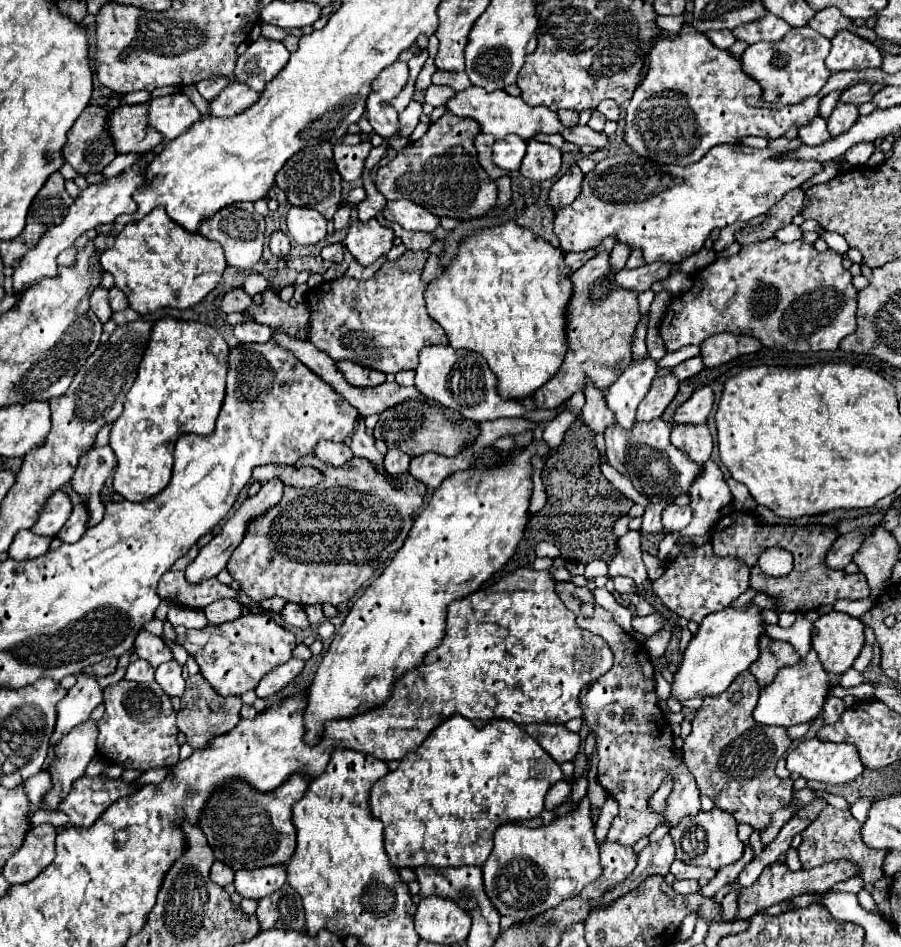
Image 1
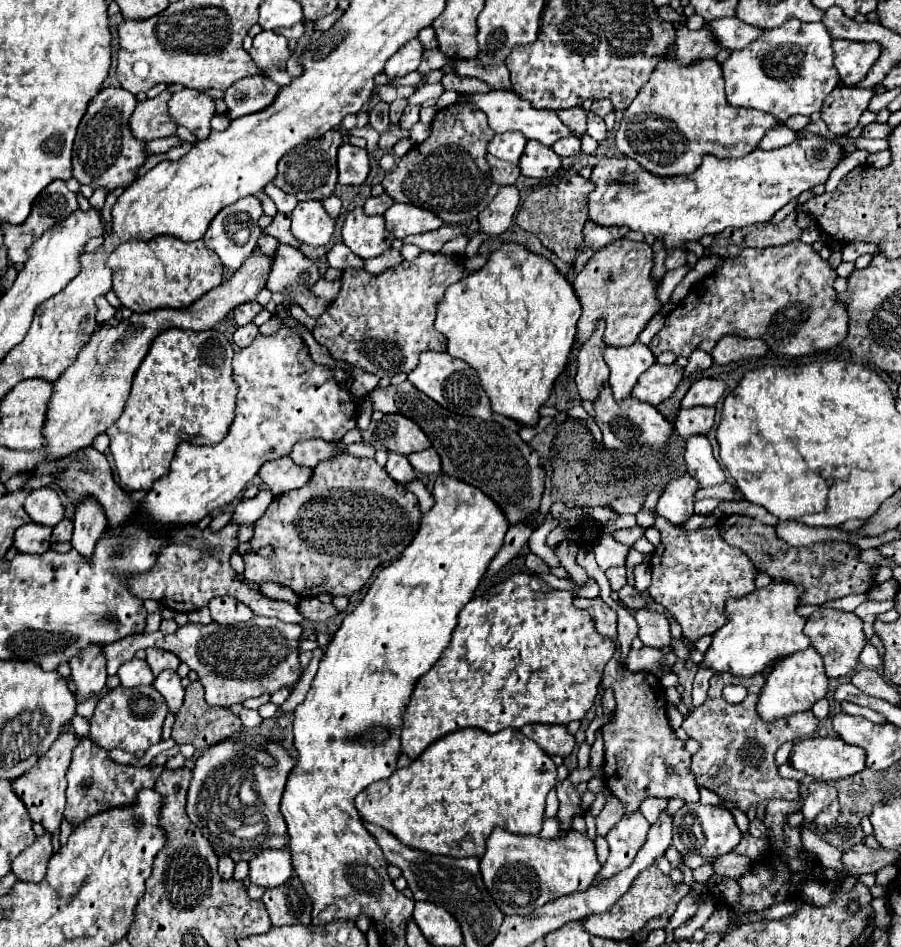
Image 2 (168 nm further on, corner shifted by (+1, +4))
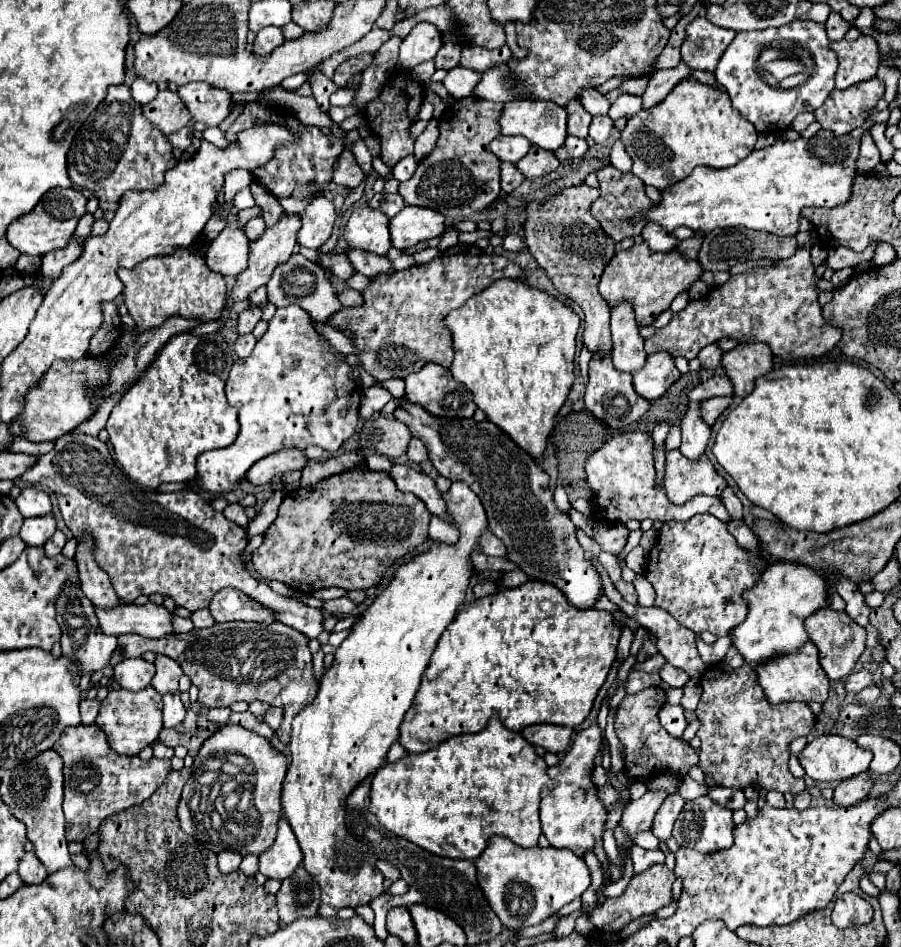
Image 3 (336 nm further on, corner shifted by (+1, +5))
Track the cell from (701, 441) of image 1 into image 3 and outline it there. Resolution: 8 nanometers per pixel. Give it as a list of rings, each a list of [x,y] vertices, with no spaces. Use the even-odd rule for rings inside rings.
[[[714,397],[714,399],[706,399],[700,403],[700,417],[704,419],[704,423],[714,425],[714,421],[718,419],[718,415],[732,403],[732,397]]]

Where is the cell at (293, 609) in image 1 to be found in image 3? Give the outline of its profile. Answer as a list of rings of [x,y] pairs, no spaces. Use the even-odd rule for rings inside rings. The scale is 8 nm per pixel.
[[[342,597],[342,599],[334,599],[334,601],[326,601],[322,605],[322,611],[326,615],[334,615],[334,617],[344,617],[344,615],[350,615],[354,611],[356,603],[352,603],[350,599]]]

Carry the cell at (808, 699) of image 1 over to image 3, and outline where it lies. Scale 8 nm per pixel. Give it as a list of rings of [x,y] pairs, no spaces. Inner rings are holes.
[[[808,641],[808,645],[804,645],[804,649],[800,649],[798,653],[790,653],[788,657],[780,657],[780,661],[768,661],[768,665],[760,665],[760,669],[756,669],[756,673],[758,673],[758,683],[762,685],[770,705],[792,703],[792,701],[824,703],[828,697],[830,679],[826,677],[824,669],[820,667],[818,649],[812,641]]]

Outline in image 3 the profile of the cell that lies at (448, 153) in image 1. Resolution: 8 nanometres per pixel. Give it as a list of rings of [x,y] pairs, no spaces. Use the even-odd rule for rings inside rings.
[[[476,97],[454,99],[440,117],[440,137],[436,141],[434,151],[428,157],[420,159],[414,175],[408,181],[402,181],[398,187],[398,193],[404,197],[404,203],[436,209],[438,213],[454,221],[470,219],[488,205],[492,205],[500,193],[500,159],[488,149],[488,143],[500,135],[500,125],[498,125],[500,109],[502,103],[496,101],[486,101]]]

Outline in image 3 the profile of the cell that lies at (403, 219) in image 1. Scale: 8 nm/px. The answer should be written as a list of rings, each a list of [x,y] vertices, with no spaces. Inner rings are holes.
[[[404,207],[396,217],[390,219],[392,245],[398,249],[412,247],[420,241],[438,237],[444,233],[444,215],[424,207]]]

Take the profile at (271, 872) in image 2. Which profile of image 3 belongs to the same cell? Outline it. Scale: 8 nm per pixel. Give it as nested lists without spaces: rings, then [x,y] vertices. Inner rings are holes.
[[[282,817],[280,825],[278,825],[278,837],[274,841],[272,847],[268,847],[262,855],[260,855],[260,863],[258,863],[258,871],[266,877],[266,879],[276,879],[282,881],[284,877],[292,875],[294,869],[302,863],[302,851],[300,845],[288,825],[288,821]]]

